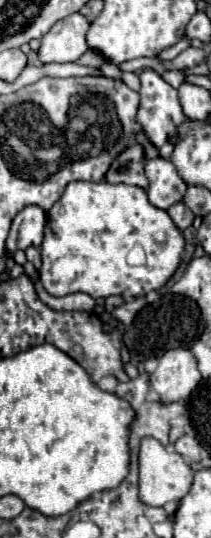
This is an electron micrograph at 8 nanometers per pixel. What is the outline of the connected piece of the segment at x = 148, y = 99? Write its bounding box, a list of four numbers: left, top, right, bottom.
[138,70,186,148]

